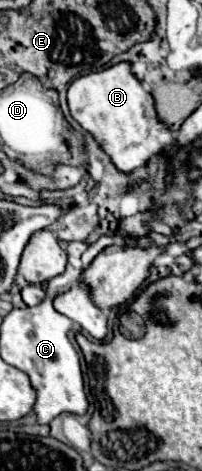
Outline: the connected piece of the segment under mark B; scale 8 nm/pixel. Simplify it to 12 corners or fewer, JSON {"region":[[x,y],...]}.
{"region":[[129,63],[75,79],[71,117],[129,175],[175,139]]}

